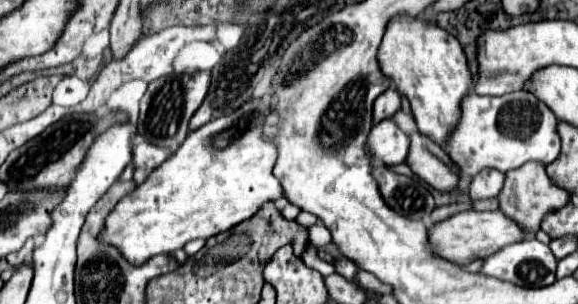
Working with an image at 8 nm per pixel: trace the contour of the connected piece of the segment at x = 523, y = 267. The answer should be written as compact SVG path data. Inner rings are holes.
M529 238L529 240L521 240L517 244L511 244L509 248L501 248L501 252L489 256L485 260L481 274L493 276L493 278L499 278L505 282L513 282L521 288L543 288L543 286L553 284L555 268L557 268L557 258L553 256L551 248L541 244L537 238Z

